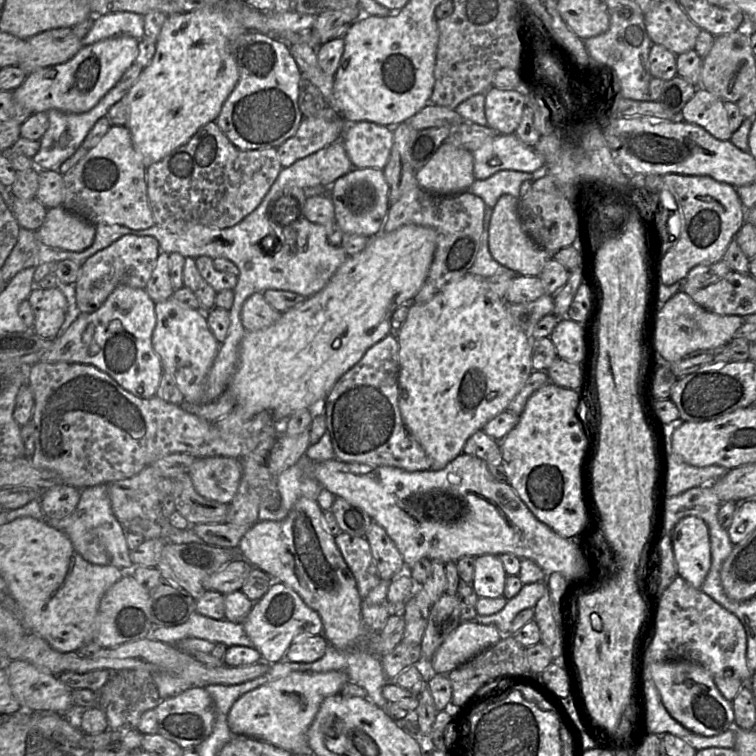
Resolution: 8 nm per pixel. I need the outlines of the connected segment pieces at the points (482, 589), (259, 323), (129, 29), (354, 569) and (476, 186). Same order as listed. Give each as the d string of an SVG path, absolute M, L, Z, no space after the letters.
M484 554L475 558L474 579L471 586L478 597L503 596L507 573L498 555Z
M254 293L241 308L241 322L246 331L258 331L275 324L281 313L264 299L261 293Z
M114 12L95 16L89 33L81 40L82 48L118 35L131 35L138 41L144 36L144 15L133 12Z
M341 532L335 536L335 544L353 574L359 595L365 599L381 580L368 541Z
M501 170L487 179L475 179L466 190L480 197L486 206L493 208L504 194L520 198L520 186L526 180L534 180L538 174L515 170Z

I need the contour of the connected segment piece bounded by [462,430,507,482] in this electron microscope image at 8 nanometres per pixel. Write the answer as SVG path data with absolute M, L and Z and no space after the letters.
M483 430L475 432L468 438L462 453L484 460L489 472L496 480L507 481L500 442L487 435Z

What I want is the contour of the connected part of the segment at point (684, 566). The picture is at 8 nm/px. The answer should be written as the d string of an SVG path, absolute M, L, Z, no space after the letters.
M696 517L682 518L671 534L678 576L700 589L711 565L711 545L706 523Z

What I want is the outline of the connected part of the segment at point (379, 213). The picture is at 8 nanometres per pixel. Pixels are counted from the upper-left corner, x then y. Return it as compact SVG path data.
M353 168L336 179L330 187L335 219L345 235L370 237L382 231L389 199L383 171L376 168Z

